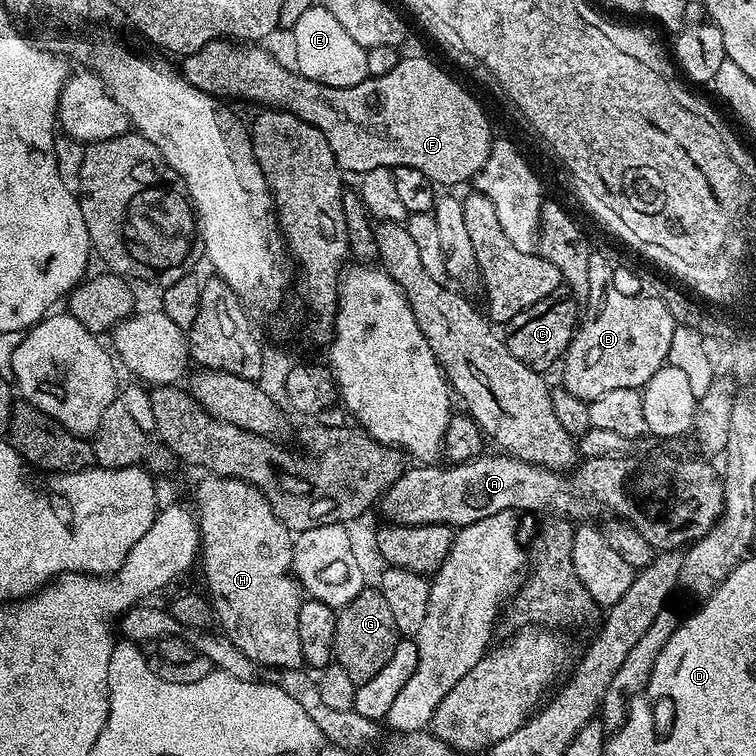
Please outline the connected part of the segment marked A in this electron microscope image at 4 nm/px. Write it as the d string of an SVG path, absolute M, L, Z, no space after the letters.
M656 452L653 456L632 456L633 454L593 456L585 459L583 461L584 465L581 463L579 467L571 473L573 476L567 480L567 475L554 472L551 468L543 468L537 464L531 464L525 460L519 460L517 456L510 456L507 454L495 455L496 456L485 454L483 456L476 456L473 460L452 462L447 465L449 468L432 468L436 466L405 467L402 475L390 485L387 492L385 492L378 501L378 508L381 508L381 510L384 511L385 517L383 519L393 524L409 524L410 526L418 526L419 524L447 524L449 528L459 530L466 526L470 526L474 522L482 522L482 518L490 518L490 514L502 514L503 512L517 512L520 514L523 514L523 512L548 512L544 514L563 514L568 518L576 518L576 515L580 512L579 504L581 500L584 504L609 504L610 507L616 508L615 515L627 520L634 530L638 530L638 534L642 534L642 538L646 538L646 542L650 542L652 549L680 550L697 540L701 540L702 537L704 537L711 528L716 525L716 519L724 513L724 481L721 473L717 471L717 469L715 472L715 470L704 460L691 460L688 456L671 456L668 452Z

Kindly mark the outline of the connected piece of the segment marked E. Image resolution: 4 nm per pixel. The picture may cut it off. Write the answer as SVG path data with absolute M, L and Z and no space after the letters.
M313 6L306 10L290 31L290 37L292 37L292 52L296 55L295 71L306 79L339 88L358 86L358 82L368 79L366 66L368 49L358 46L358 42L354 42L350 34L346 34L338 18L334 18L334 14L330 14L330 10L326 10L323 6Z

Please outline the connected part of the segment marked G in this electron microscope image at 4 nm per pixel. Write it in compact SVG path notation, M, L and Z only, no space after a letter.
M366 586L349 604L336 612L336 629L334 630L334 646L332 655L334 663L346 670L350 682L362 685L370 682L390 657L401 640L398 625L394 623L394 614L380 593L379 587Z

